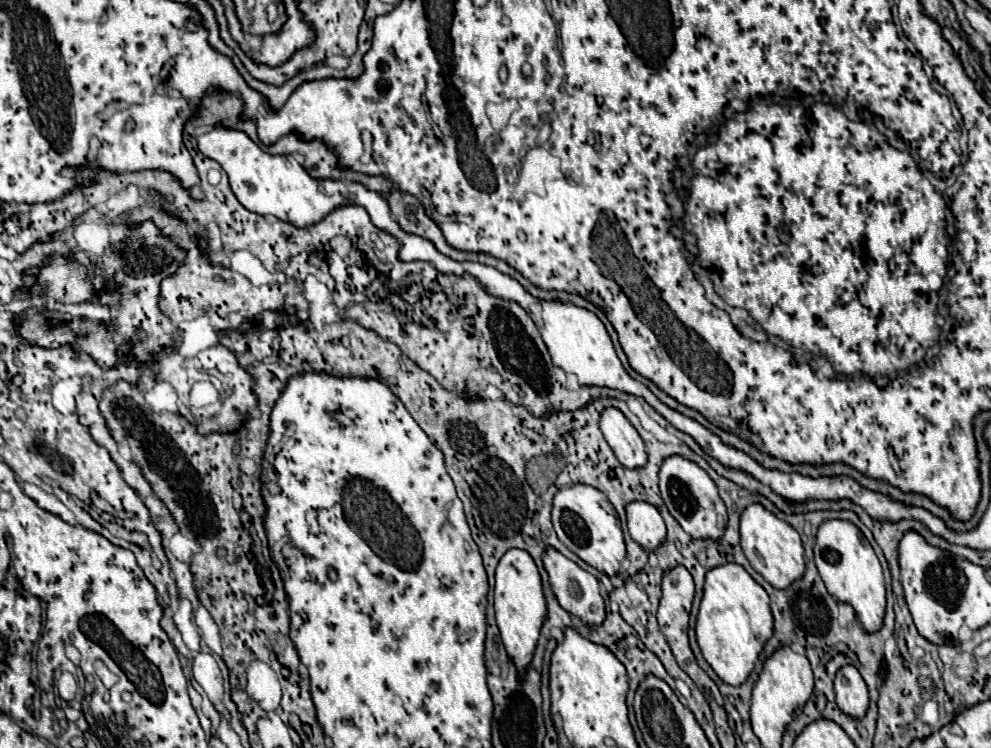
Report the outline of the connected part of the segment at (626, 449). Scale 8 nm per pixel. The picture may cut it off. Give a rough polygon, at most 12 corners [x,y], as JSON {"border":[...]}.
{"border":[[620,410],[600,430],[624,468],[646,466],[644,442]]}

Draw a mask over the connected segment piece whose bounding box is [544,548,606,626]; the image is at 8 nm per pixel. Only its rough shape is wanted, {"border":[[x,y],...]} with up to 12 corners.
{"border":[[554,548],[544,556],[560,606],[588,626],[606,618],[598,580]]}

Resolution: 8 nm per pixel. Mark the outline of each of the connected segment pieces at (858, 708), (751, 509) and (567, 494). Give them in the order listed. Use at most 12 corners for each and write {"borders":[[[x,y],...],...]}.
{"borders":[[[854,666],[834,680],[836,704],[850,718],[868,712],[868,688]],[[760,504],[740,518],[750,566],[778,590],[806,570],[798,532]],[[586,484],[554,496],[560,542],[606,576],[626,544],[616,510]]]}

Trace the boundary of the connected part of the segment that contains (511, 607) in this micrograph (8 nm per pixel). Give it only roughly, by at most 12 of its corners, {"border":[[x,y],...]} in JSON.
{"border":[[512,548],[496,566],[494,610],[520,678],[546,620],[538,566]]}

